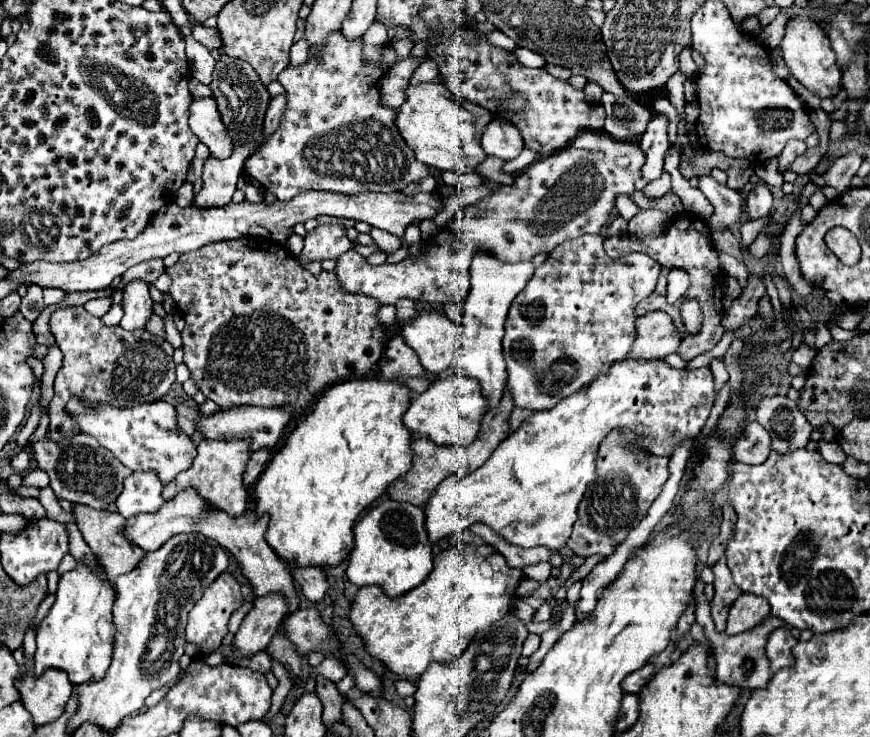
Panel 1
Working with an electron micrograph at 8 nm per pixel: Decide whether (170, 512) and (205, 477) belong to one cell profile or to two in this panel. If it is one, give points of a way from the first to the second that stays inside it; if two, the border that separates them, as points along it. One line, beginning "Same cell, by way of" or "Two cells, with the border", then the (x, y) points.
Two cells, with the border (166, 500), (172, 499), (184, 488), (195, 487), (206, 499), (206, 502), (217, 507), (217, 509), (226, 511), (233, 517), (242, 515), (252, 506)

